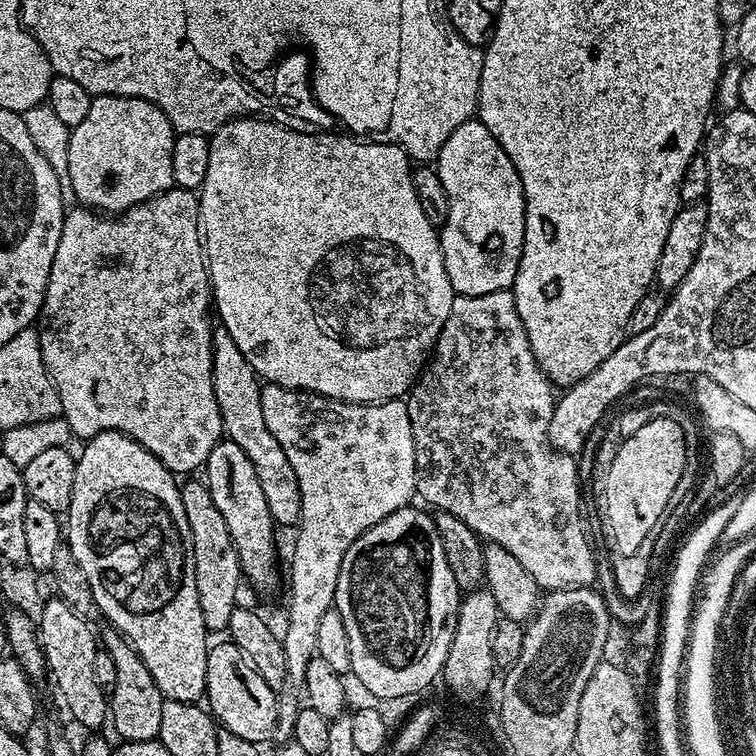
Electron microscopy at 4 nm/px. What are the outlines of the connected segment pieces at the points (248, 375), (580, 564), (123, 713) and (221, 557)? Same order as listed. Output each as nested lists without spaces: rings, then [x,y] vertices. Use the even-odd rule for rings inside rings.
[[[223,326],[212,329],[212,381],[214,398],[224,423],[224,436],[242,446],[246,458],[254,462],[254,474],[258,474],[258,483],[262,485],[262,495],[266,497],[266,506],[270,506],[273,521],[280,526],[299,525],[300,491],[294,466],[290,466],[282,446],[278,446],[278,438],[274,438],[266,426],[266,417],[262,414],[261,381],[250,362],[246,362],[246,354],[238,350],[238,342],[230,338]]]
[[[505,290],[505,291],[502,291],[502,292],[495,292],[495,293],[494,293],[494,294],[478,294],[478,295],[477,295],[477,296],[461,296],[461,295],[459,295],[459,294],[456,294],[456,295],[453,295],[453,297],[452,297],[452,305],[451,305],[451,306],[450,306],[450,314],[449,314],[449,315],[448,315],[448,317],[447,317],[447,318],[446,318],[446,322],[445,322],[445,323],[444,323],[444,325],[443,325],[443,326],[442,326],[442,330],[441,330],[441,331],[440,331],[440,333],[439,333],[439,334],[438,334],[438,338],[437,338],[437,339],[436,339],[436,346],[435,346],[435,348],[433,348],[433,349],[432,349],[432,351],[431,351],[431,353],[430,353],[430,359],[429,359],[429,360],[428,360],[428,361],[427,361],[427,364],[426,364],[426,367],[425,367],[425,369],[424,369],[424,371],[423,371],[423,372],[421,372],[421,374],[420,374],[420,379],[419,379],[419,380],[417,380],[417,381],[416,381],[416,383],[415,383],[415,384],[413,384],[413,386],[412,386],[412,390],[411,390],[411,392],[409,392],[409,393],[408,393],[408,395],[407,395],[407,397],[406,397],[406,403],[407,403],[407,405],[408,405],[408,413],[409,413],[409,414],[410,414],[410,426],[411,426],[411,427],[412,427],[412,433],[413,433],[413,434],[414,434],[414,454],[415,454],[415,455],[416,455],[416,496],[417,496],[417,497],[419,497],[419,499],[421,499],[421,498],[422,498],[422,499],[424,499],[424,500],[425,500],[425,502],[424,502],[424,501],[423,501],[423,503],[424,503],[424,504],[425,504],[425,505],[428,505],[428,504],[433,504],[433,506],[434,506],[434,507],[433,507],[433,509],[435,509],[435,511],[436,511],[436,512],[449,512],[449,513],[450,513],[450,514],[454,514],[454,518],[462,518],[462,522],[466,522],[466,526],[470,526],[470,530],[474,530],[474,531],[475,531],[475,532],[476,532],[476,534],[477,534],[477,536],[479,536],[479,537],[481,537],[481,538],[483,538],[483,539],[484,539],[484,540],[485,540],[485,541],[488,541],[488,542],[491,542],[491,543],[494,543],[494,544],[497,544],[497,545],[498,545],[498,546],[502,546],[502,547],[503,547],[503,548],[505,548],[505,549],[506,549],[506,550],[508,550],[508,551],[509,551],[509,552],[510,552],[510,554],[514,554],[514,558],[518,558],[518,562],[522,562],[522,566],[523,566],[523,567],[524,567],[524,568],[525,568],[525,570],[526,570],[526,571],[528,571],[528,572],[529,572],[529,573],[530,573],[530,575],[531,575],[531,576],[532,576],[532,577],[533,577],[533,578],[534,578],[534,582],[535,582],[535,583],[536,583],[536,586],[537,586],[537,588],[539,588],[539,589],[541,589],[541,590],[555,590],[555,589],[558,589],[558,588],[582,588],[582,587],[585,587],[585,586],[592,586],[592,585],[595,585],[595,584],[596,584],[596,583],[597,583],[597,582],[596,582],[596,581],[595,581],[595,580],[596,580],[596,556],[595,556],[595,554],[594,554],[594,553],[592,553],[592,548],[591,548],[591,546],[590,546],[590,545],[588,545],[588,542],[589,542],[589,543],[590,543],[590,536],[589,536],[589,533],[588,533],[588,532],[587,532],[587,531],[586,531],[586,520],[585,520],[585,517],[584,517],[584,516],[583,516],[583,515],[582,515],[582,510],[581,510],[581,514],[580,514],[580,489],[582,489],[582,483],[581,483],[581,481],[580,481],[580,476],[579,476],[579,470],[578,470],[578,468],[577,468],[577,457],[574,457],[574,456],[567,456],[567,454],[566,454],[566,453],[565,453],[565,452],[559,452],[559,451],[558,451],[558,449],[556,449],[556,448],[553,448],[553,446],[552,446],[552,443],[550,443],[550,441],[549,441],[549,440],[548,440],[548,431],[549,431],[549,430],[550,430],[550,420],[551,420],[551,418],[552,418],[552,415],[553,415],[553,414],[554,414],[554,406],[555,406],[555,405],[556,405],[556,401],[557,401],[557,399],[558,399],[558,396],[557,396],[557,393],[556,393],[556,392],[555,392],[555,391],[554,391],[554,385],[553,385],[553,383],[552,383],[552,381],[551,381],[551,380],[549,380],[549,378],[548,378],[548,376],[547,376],[547,375],[546,375],[546,374],[545,374],[545,372],[544,372],[544,371],[542,371],[542,370],[541,370],[541,368],[540,368],[540,367],[539,367],[539,366],[537,366],[537,364],[536,364],[536,359],[535,359],[535,358],[534,358],[534,354],[533,354],[533,353],[532,353],[532,351],[531,351],[531,350],[530,350],[530,342],[529,342],[529,341],[528,341],[528,339],[527,339],[527,338],[526,338],[526,330],[525,330],[525,329],[524,329],[524,327],[523,327],[523,326],[522,326],[522,318],[518,318],[518,306],[517,306],[517,305],[516,305],[516,300],[515,300],[515,298],[513,298],[513,297],[512,297],[512,293],[511,293],[511,291],[508,291],[508,290]]]
[[[108,630],[102,636],[103,651],[114,658],[114,666],[118,678],[110,690],[110,724],[116,727],[116,732],[124,742],[146,742],[157,739],[162,726],[162,702],[166,699],[158,690],[150,670],[146,670],[146,662],[142,662],[132,645],[115,630]]]
[[[188,478],[180,484],[180,497],[182,506],[186,510],[186,523],[190,526],[190,538],[194,542],[194,582],[198,582],[198,606],[202,606],[202,622],[206,622],[209,633],[223,633],[230,622],[230,614],[238,606],[236,600],[240,596],[240,584],[242,585],[242,573],[238,550],[234,546],[234,538],[230,538],[230,530],[226,527],[226,518],[214,506],[214,498],[210,498],[210,490],[207,483],[200,478]]]

